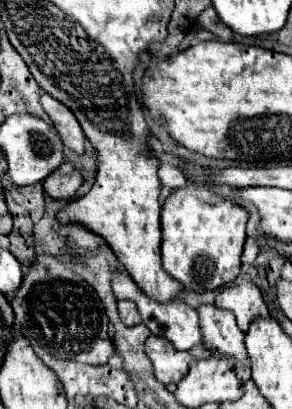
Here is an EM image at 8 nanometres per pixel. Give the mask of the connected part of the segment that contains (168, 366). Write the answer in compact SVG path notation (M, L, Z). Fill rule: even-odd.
M150 335L146 339L146 355L154 365L154 375L162 379L164 385L168 385L168 383L178 383L186 375L188 367L200 357L214 355L214 349L202 345L202 347L192 347L190 351L178 351L168 339Z

